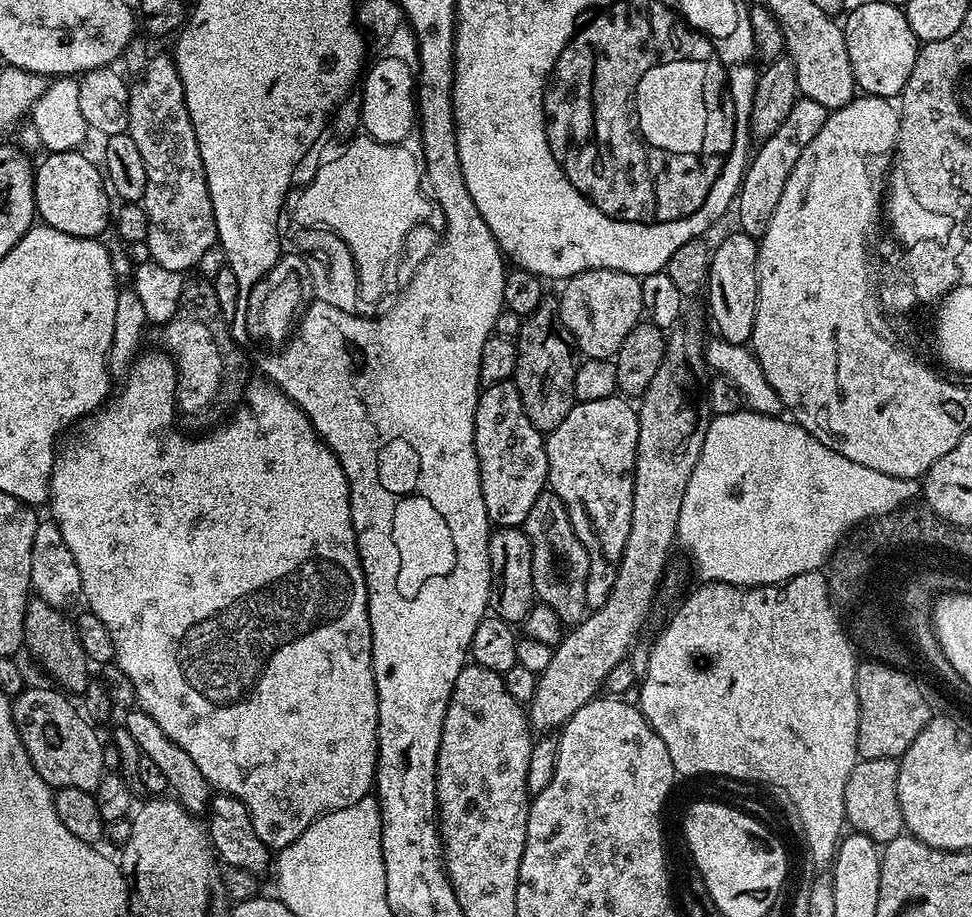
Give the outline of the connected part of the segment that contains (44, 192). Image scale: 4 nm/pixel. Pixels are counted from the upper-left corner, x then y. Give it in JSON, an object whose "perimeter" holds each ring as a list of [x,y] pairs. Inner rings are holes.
{"perimeter":[[[80,150],[48,152],[40,168],[38,164],[34,172],[36,215],[47,227],[62,234],[100,238],[110,227],[110,192],[101,169],[97,165],[95,168],[83,154]]]}

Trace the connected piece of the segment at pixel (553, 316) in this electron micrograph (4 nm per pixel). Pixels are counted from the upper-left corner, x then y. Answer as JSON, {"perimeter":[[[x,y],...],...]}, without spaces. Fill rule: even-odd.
{"perimeter":[[[545,295],[538,310],[523,317],[520,332],[514,337],[514,341],[517,350],[514,383],[522,398],[526,418],[530,418],[530,422],[540,433],[550,433],[578,403],[574,380],[582,361],[576,339],[560,320],[560,301],[555,295]]]}

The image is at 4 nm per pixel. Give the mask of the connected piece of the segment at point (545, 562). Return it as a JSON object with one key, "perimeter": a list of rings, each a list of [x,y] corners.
{"perimeter":[[[540,492],[534,506],[530,506],[530,514],[526,514],[522,527],[530,538],[532,547],[532,577],[536,600],[550,606],[550,610],[554,610],[554,614],[558,614],[558,618],[566,626],[579,624],[589,611],[586,582],[590,562],[588,551],[582,546],[578,534],[574,534],[568,507],[561,502],[556,492]]]}

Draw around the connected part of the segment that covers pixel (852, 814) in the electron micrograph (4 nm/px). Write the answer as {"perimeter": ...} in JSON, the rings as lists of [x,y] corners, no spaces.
{"perimeter":[[[857,759],[854,770],[850,770],[850,778],[846,778],[845,821],[855,831],[860,832],[863,836],[869,836],[877,846],[889,844],[905,831],[902,810],[898,802],[899,769],[899,763],[896,760]]]}

